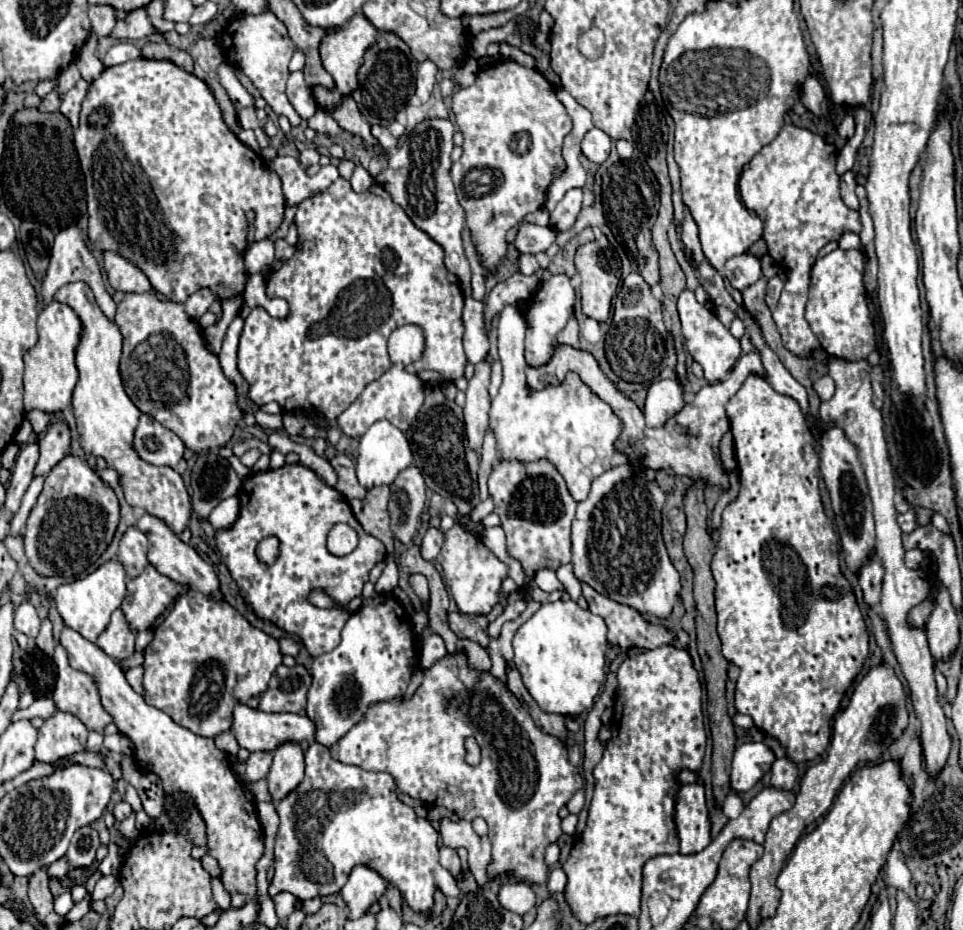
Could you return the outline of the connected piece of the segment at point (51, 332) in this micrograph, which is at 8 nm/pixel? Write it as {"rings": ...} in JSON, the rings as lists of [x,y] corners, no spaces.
{"rings":[[[51,302],[39,312],[37,328],[39,328],[39,342],[25,352],[25,376],[23,376],[25,410],[31,412],[37,408],[55,414],[71,404],[71,394],[77,382],[75,350],[81,340],[83,324],[67,304]]]}

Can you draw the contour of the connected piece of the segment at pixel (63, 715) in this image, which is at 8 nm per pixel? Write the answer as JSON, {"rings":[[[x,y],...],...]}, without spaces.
{"rings":[[[57,710],[51,718],[43,720],[37,734],[35,758],[39,762],[55,762],[87,750],[87,728],[71,712]]]}

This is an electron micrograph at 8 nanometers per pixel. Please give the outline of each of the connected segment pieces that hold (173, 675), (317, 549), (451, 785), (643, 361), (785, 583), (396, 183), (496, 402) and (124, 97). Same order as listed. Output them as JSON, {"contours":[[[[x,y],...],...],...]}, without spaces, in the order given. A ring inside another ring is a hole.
{"contours":[[[[187,590],[171,608],[165,622],[155,630],[151,644],[145,648],[143,698],[147,704],[167,712],[179,726],[197,736],[215,738],[233,724],[235,702],[245,704],[267,690],[269,678],[281,664],[281,652],[269,634],[253,628],[231,604],[215,602],[197,590]]],[[[285,464],[279,470],[251,474],[243,480],[241,490],[239,490],[237,496],[239,496],[239,502],[241,502],[239,518],[233,524],[233,528],[217,532],[217,548],[223,554],[223,562],[227,564],[233,580],[237,582],[239,590],[241,590],[241,596],[247,600],[247,604],[255,610],[255,614],[259,618],[271,620],[273,624],[277,624],[281,630],[285,630],[289,634],[297,634],[301,638],[301,642],[307,646],[307,650],[313,658],[333,650],[341,642],[341,630],[343,630],[349,614],[341,608],[325,610],[325,608],[317,608],[317,606],[309,604],[309,600],[307,600],[309,592],[315,590],[315,588],[323,588],[331,598],[335,598],[339,602],[339,606],[343,606],[349,600],[361,596],[363,584],[369,580],[369,570],[385,558],[383,542],[377,540],[375,536],[367,534],[361,528],[361,524],[357,522],[357,518],[351,512],[349,502],[335,488],[327,486],[313,470],[309,470],[301,464]],[[339,522],[349,524],[359,536],[357,548],[351,554],[341,556],[341,558],[333,556],[327,550],[327,534]],[[265,536],[277,536],[281,540],[279,558],[271,566],[261,564],[255,556],[255,548],[261,542],[261,538],[265,538]]],[[[463,652],[447,654],[427,668],[421,686],[409,700],[393,698],[371,704],[363,720],[331,746],[331,756],[369,772],[389,772],[403,794],[423,800],[429,806],[443,806],[463,820],[481,816],[489,826],[489,842],[493,846],[491,874],[499,876],[509,870],[513,878],[533,884],[547,882],[549,870],[543,862],[543,854],[545,848],[561,836],[559,808],[583,788],[581,774],[567,760],[565,744],[537,728],[513,692],[491,672],[471,668]],[[467,736],[473,736],[481,748],[479,766],[465,762],[463,742]]],[[[631,272],[615,298],[613,318],[611,318],[611,332],[613,336],[605,338],[605,354],[611,364],[611,370],[625,382],[645,384],[659,378],[659,372],[665,366],[665,340],[667,328],[663,324],[663,308],[661,302],[653,298],[647,282],[637,274]]],[[[749,374],[745,378],[743,386],[739,388],[739,392],[727,402],[725,410],[727,410],[727,416],[731,422],[731,434],[735,438],[735,456],[737,456],[737,464],[739,464],[741,492],[739,492],[737,500],[731,502],[723,510],[723,524],[719,528],[717,552],[711,562],[711,570],[713,570],[715,582],[717,582],[717,588],[715,588],[715,604],[717,604],[717,616],[719,616],[717,632],[719,632],[719,638],[723,644],[723,656],[741,668],[737,690],[735,690],[737,712],[751,716],[759,730],[777,738],[787,748],[787,756],[791,760],[807,762],[807,760],[813,760],[815,756],[823,754],[825,748],[829,746],[833,714],[841,708],[841,700],[843,700],[845,692],[851,688],[853,680],[857,678],[857,674],[861,672],[861,668],[867,660],[869,634],[867,634],[867,626],[861,616],[861,610],[855,602],[853,590],[841,574],[839,538],[835,534],[833,522],[823,512],[823,504],[821,504],[821,496],[819,496],[819,456],[813,448],[813,436],[811,436],[809,424],[807,424],[799,404],[793,398],[775,392],[763,376]]],[[[429,118],[419,122],[407,140],[401,144],[397,154],[387,160],[383,172],[375,178],[391,198],[407,212],[413,224],[425,230],[437,244],[445,248],[445,266],[453,272],[463,286],[465,296],[471,294],[471,270],[465,256],[461,232],[465,226],[465,210],[457,202],[455,186],[451,182],[451,150],[453,150],[455,126],[445,118]]],[[[505,306],[499,314],[499,360],[503,364],[503,384],[491,402],[489,428],[497,438],[501,460],[535,462],[549,460],[565,478],[569,494],[581,502],[587,498],[591,482],[611,468],[613,442],[621,434],[621,422],[575,372],[569,372],[557,386],[531,390],[525,382],[525,318],[519,306]]],[[[129,60],[125,64],[109,66],[103,70],[103,74],[91,84],[79,118],[79,128],[75,130],[75,148],[79,154],[81,170],[85,174],[85,190],[87,190],[87,208],[89,208],[89,242],[95,250],[101,252],[117,252],[125,260],[129,260],[133,266],[143,270],[143,274],[149,278],[151,286],[161,292],[167,300],[183,304],[193,292],[201,288],[209,288],[221,302],[241,296],[245,292],[247,284],[247,268],[245,268],[245,250],[247,250],[247,210],[265,212],[267,216],[275,216],[275,220],[283,220],[285,212],[285,196],[281,190],[279,176],[263,164],[263,158],[247,148],[239,138],[225,126],[221,108],[217,106],[217,100],[213,98],[213,92],[207,88],[203,80],[199,80],[195,74],[185,72],[183,68],[175,66],[169,60]]]]}

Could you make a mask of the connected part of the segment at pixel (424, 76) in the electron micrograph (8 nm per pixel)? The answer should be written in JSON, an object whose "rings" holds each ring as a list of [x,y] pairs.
{"rings":[[[423,60],[419,62],[419,70],[417,70],[417,96],[427,102],[431,96],[431,90],[435,86],[435,74],[437,74],[437,66],[431,60]]]}

